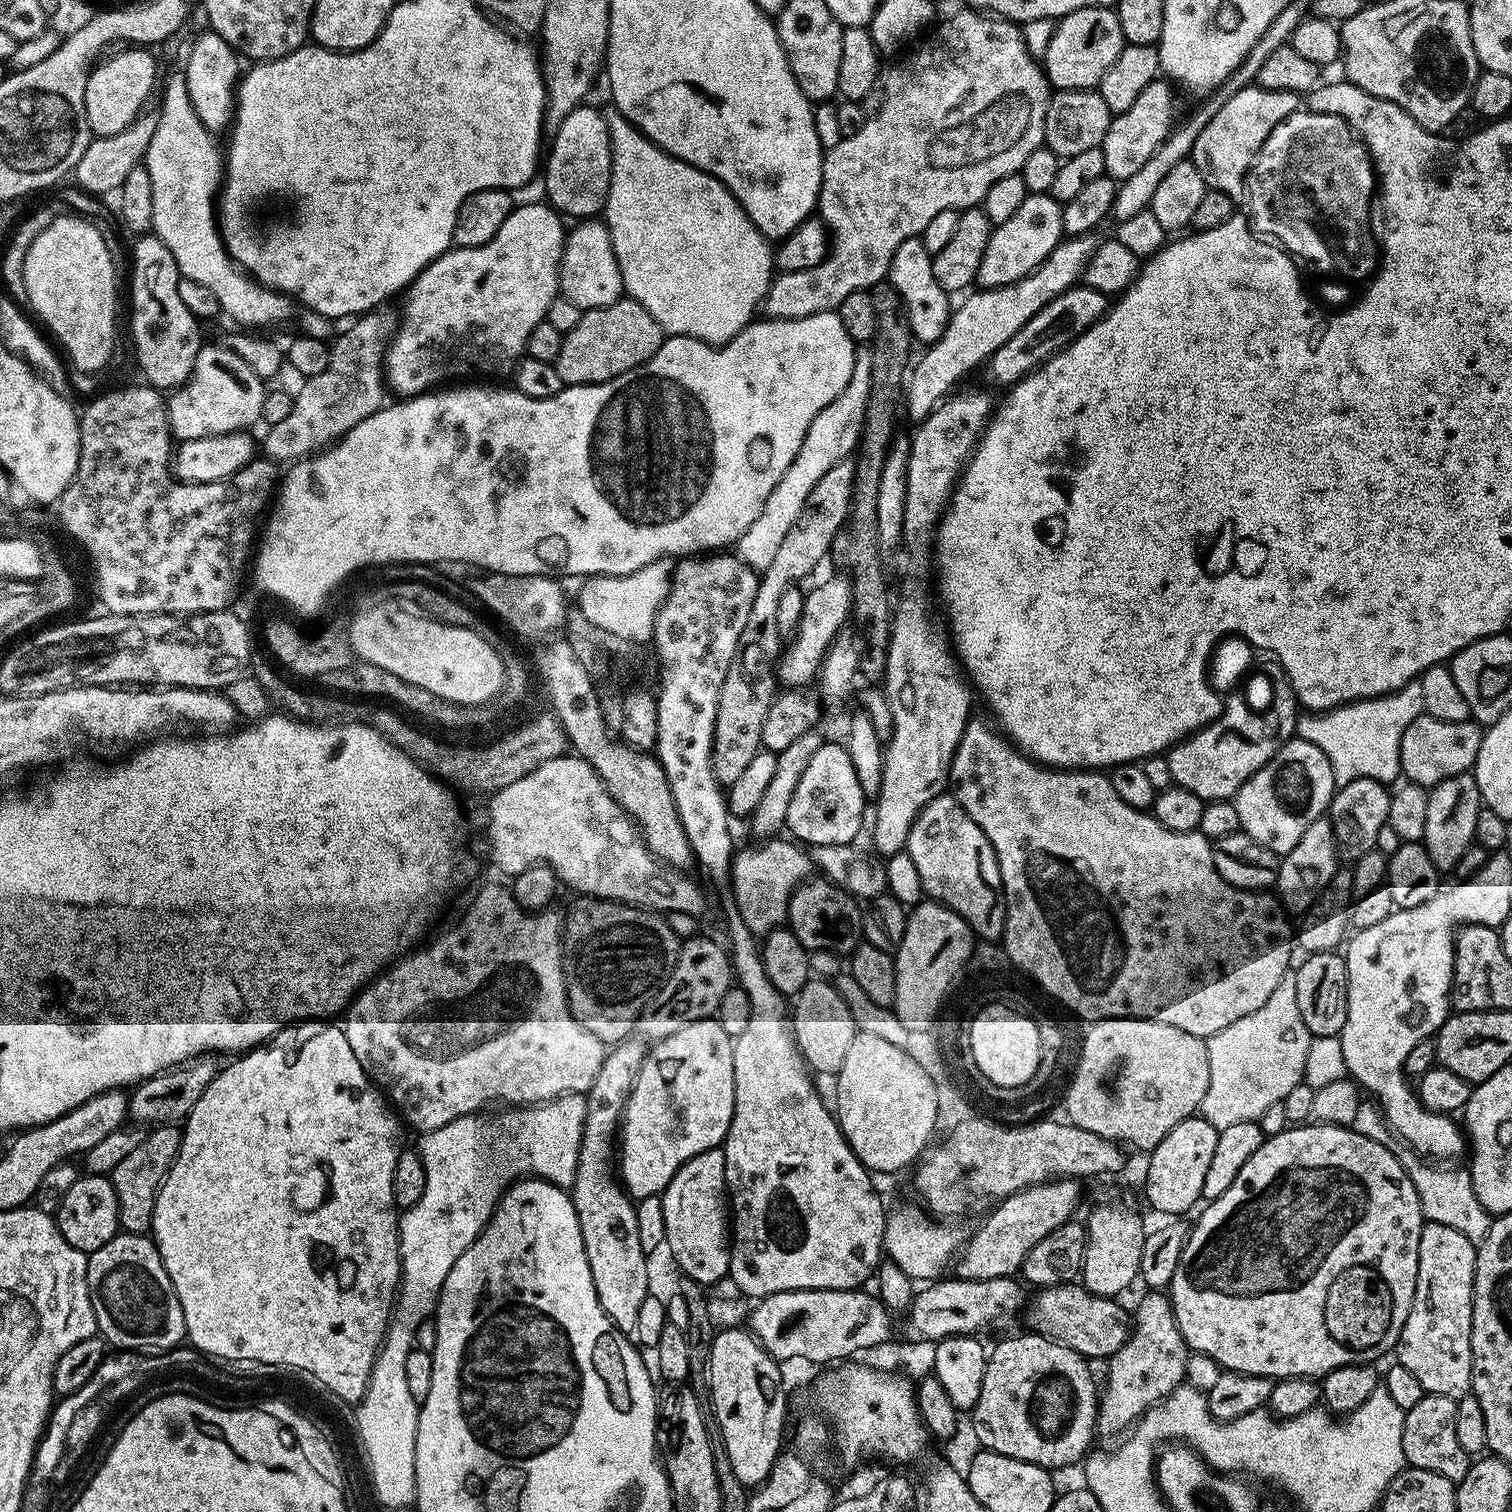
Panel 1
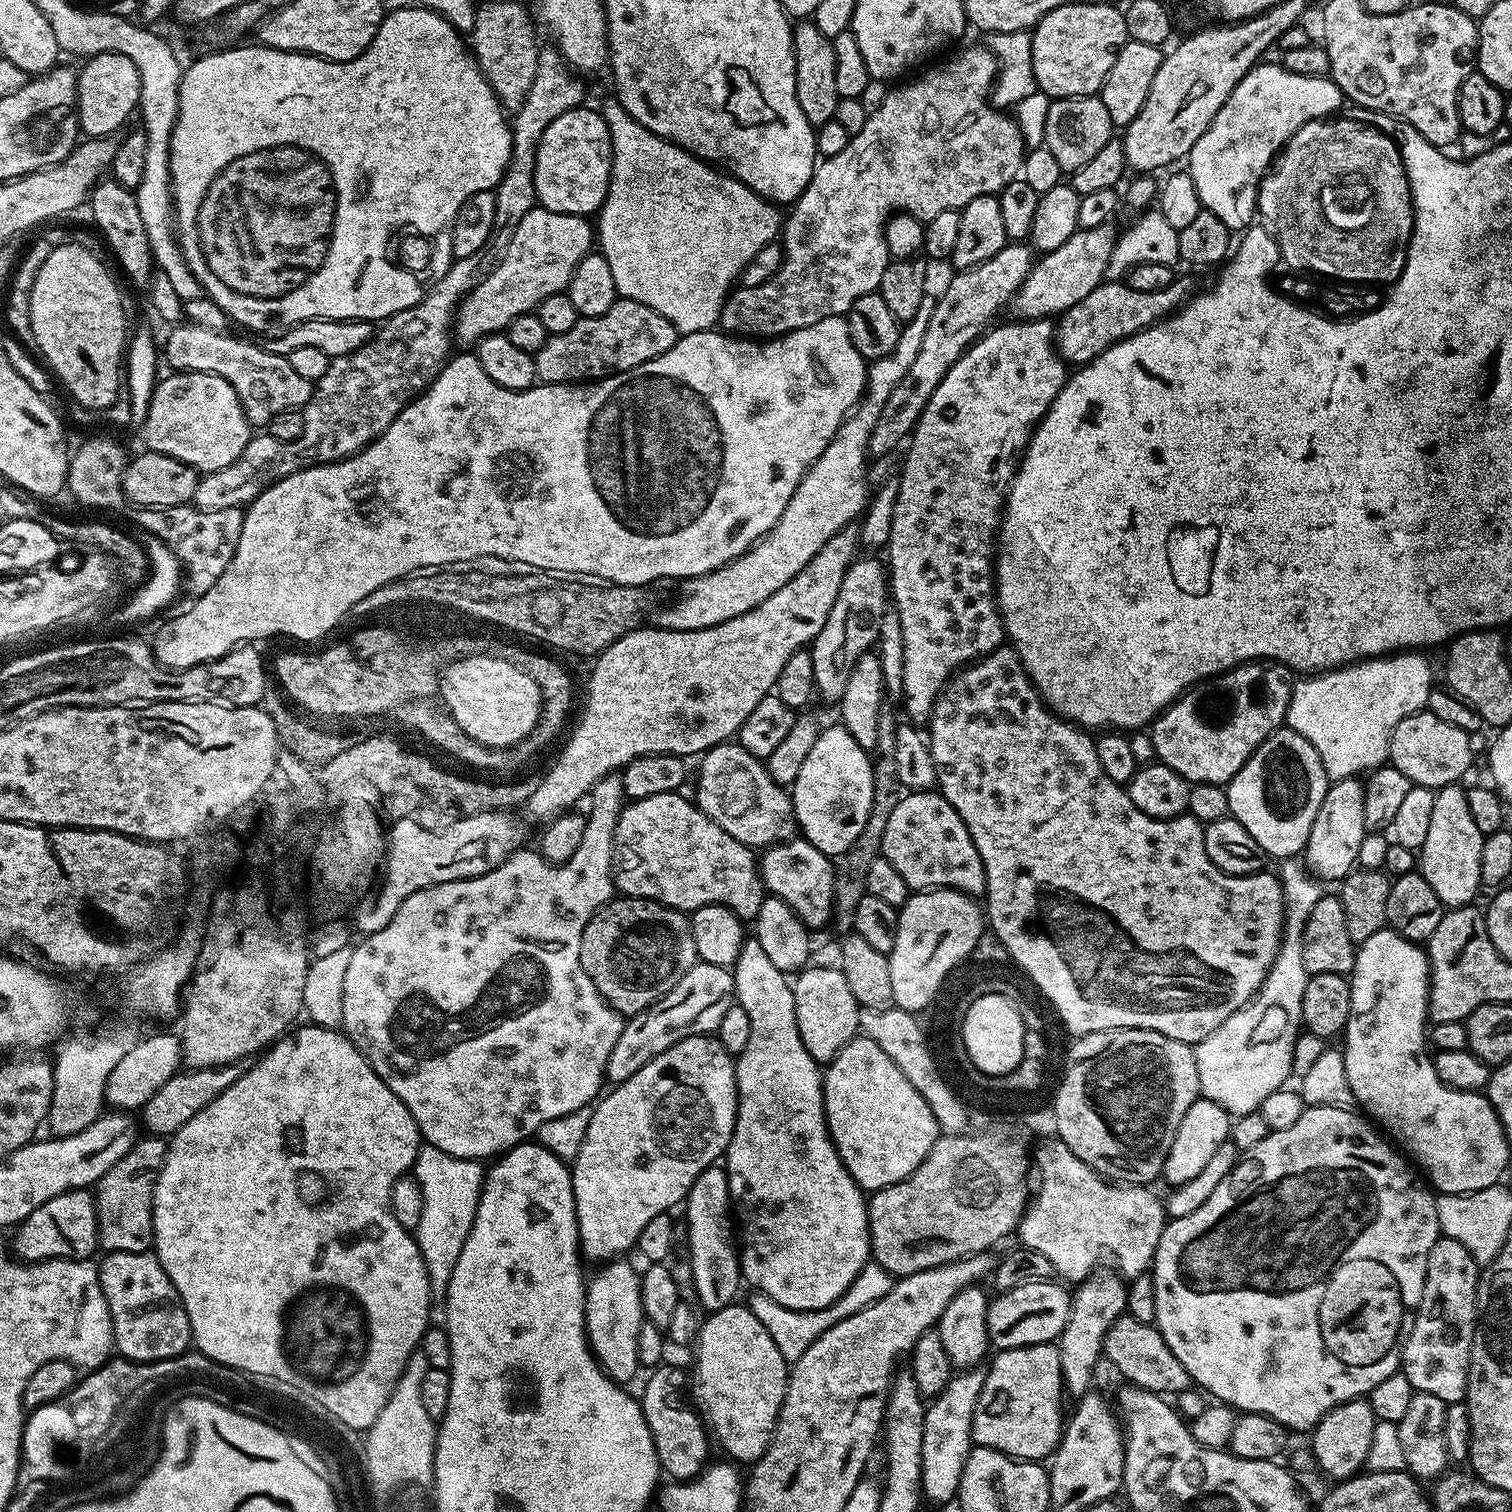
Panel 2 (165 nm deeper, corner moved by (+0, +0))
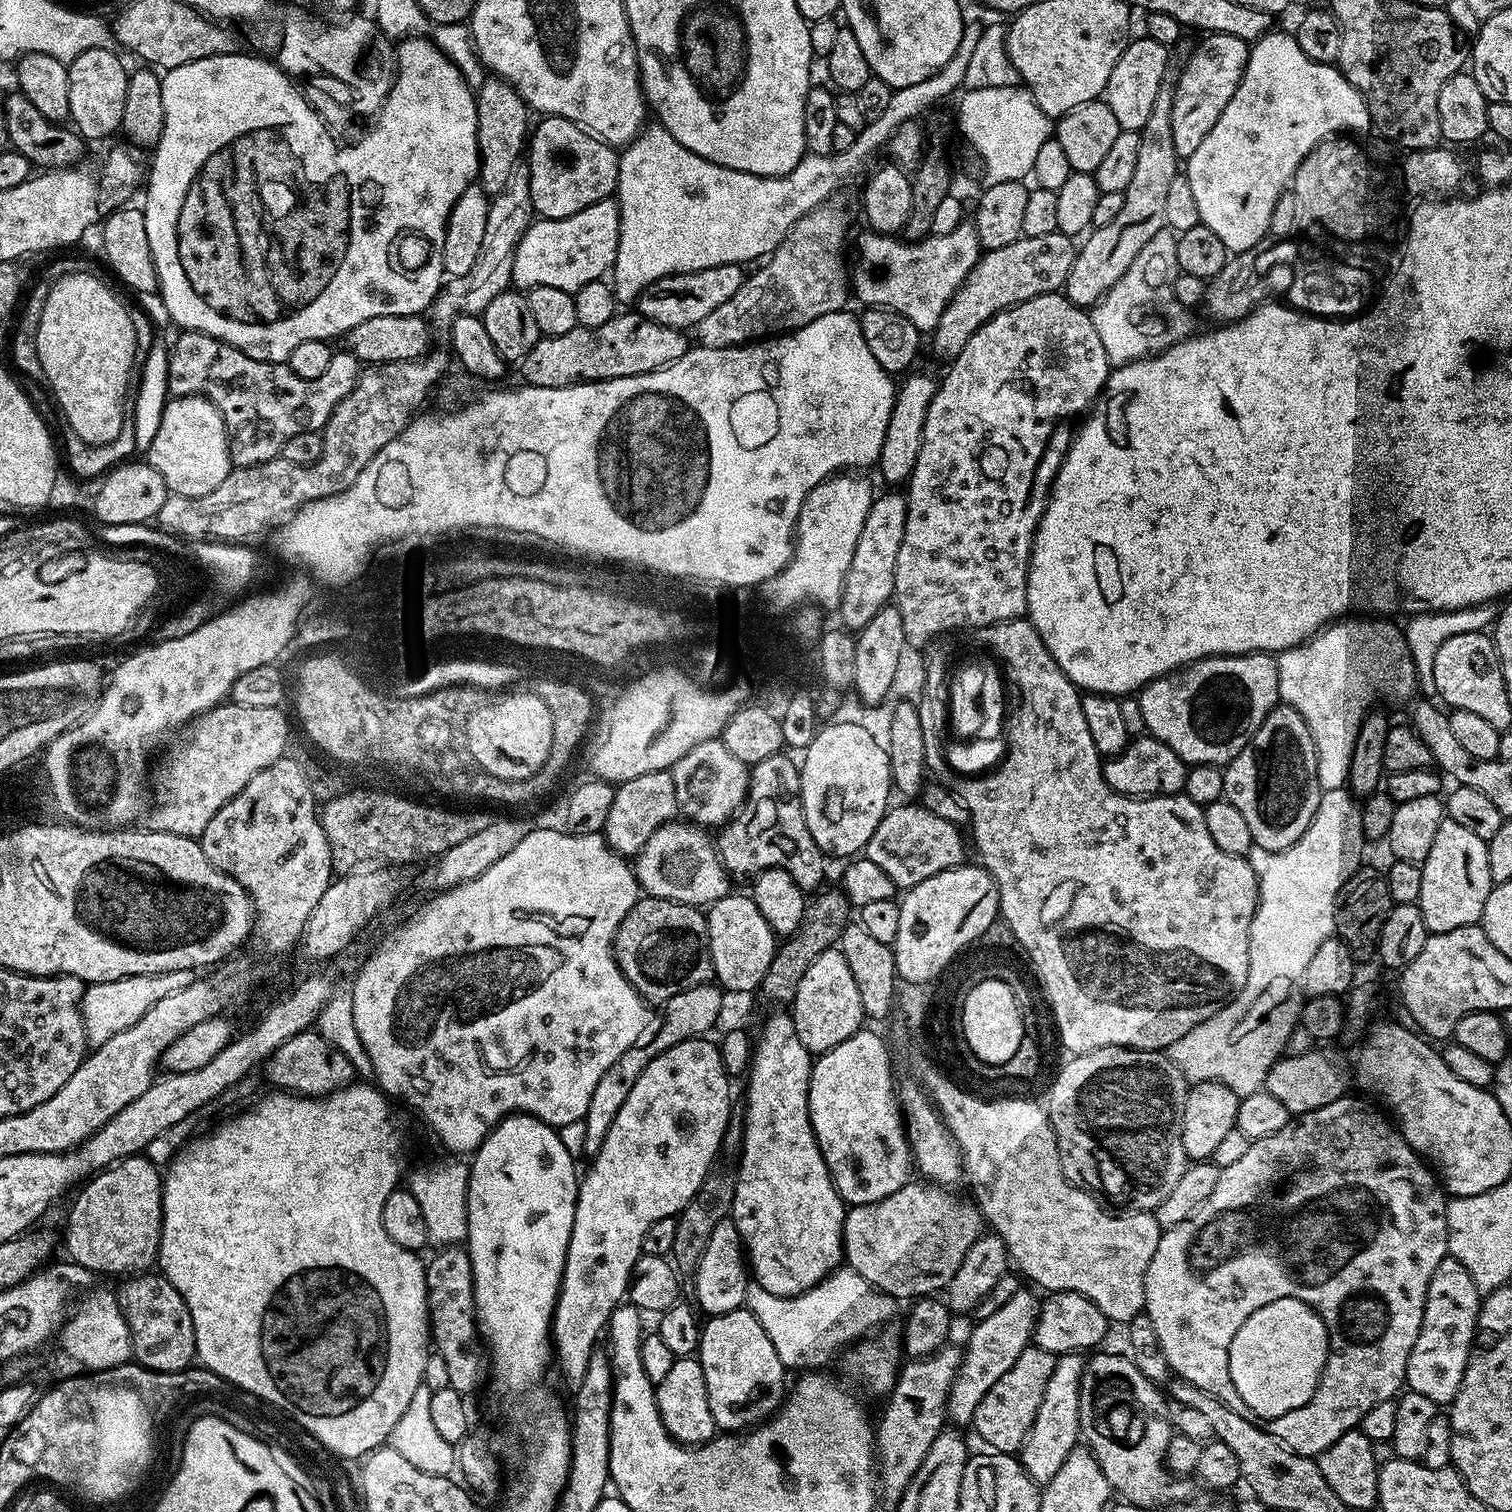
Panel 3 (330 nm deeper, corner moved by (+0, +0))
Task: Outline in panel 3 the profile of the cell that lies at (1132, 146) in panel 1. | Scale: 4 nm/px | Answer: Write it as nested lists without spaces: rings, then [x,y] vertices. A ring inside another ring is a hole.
[[[1234,34],[1205,35],[1204,40],[1188,56],[1184,69],[1180,72],[1180,81],[1174,84],[1174,110],[1170,114],[1170,123],[1174,128],[1174,146],[1176,154],[1187,158],[1202,146],[1202,138],[1214,130],[1214,122],[1222,118],[1226,102],[1234,98],[1234,90],[1240,85],[1244,67],[1250,51],[1249,41],[1234,38]]]

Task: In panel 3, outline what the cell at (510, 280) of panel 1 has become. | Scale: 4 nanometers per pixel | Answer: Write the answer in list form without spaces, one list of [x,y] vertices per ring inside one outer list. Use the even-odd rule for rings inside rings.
[[[615,199],[599,200],[578,214],[566,218],[533,219],[526,234],[518,242],[512,267],[512,284],[527,290],[538,286],[554,286],[557,290],[575,293],[586,282],[607,277],[618,254],[620,207]]]

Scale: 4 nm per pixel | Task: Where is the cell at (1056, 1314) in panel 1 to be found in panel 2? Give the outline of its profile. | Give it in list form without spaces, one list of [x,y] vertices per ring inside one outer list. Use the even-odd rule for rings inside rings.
[[[1130,1315],[1119,1316],[1114,1322],[1114,1326],[1110,1326],[1104,1339],[1102,1356],[1128,1379],[1125,1381],[1129,1385],[1144,1388],[1148,1392],[1175,1394],[1193,1387],[1186,1366],[1182,1366],[1182,1362],[1178,1362],[1178,1358],[1174,1358],[1170,1346],[1166,1346],[1166,1342],[1162,1338],[1159,1328],[1152,1324],[1138,1322]]]

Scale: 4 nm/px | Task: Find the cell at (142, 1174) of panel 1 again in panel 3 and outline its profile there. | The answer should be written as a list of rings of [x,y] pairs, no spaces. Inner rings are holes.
[[[137,1154],[117,1160],[97,1172],[75,1193],[76,1201],[64,1228],[64,1244],[71,1263],[89,1268],[94,1274],[144,1274],[151,1264],[153,1267],[157,1263],[164,1221],[164,1185],[161,1169],[156,1169],[155,1162],[146,1157]]]

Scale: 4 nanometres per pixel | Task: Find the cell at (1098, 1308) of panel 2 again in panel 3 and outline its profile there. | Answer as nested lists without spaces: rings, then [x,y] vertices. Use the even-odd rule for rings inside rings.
[[[1066,1352],[1056,1356],[1054,1374],[1050,1374],[1050,1382],[1046,1382],[1046,1394],[1042,1394],[1042,1406],[1038,1406],[1038,1414],[1034,1418],[1034,1426],[1030,1426],[1028,1436],[1022,1442],[1018,1459],[1020,1465],[1026,1470],[1026,1474],[1037,1486],[1043,1486],[1058,1474],[1062,1462],[1081,1443],[1080,1430],[1080,1379],[1084,1377],[1085,1357],[1078,1352]]]

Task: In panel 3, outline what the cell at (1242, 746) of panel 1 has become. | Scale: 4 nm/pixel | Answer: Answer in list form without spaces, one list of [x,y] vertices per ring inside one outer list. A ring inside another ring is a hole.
[[[1248,652],[1245,656],[1207,656],[1204,660],[1196,660],[1185,668],[1178,668],[1175,672],[1170,672],[1166,676],[1159,676],[1158,679],[1151,680],[1149,684],[1145,684],[1140,689],[1138,699],[1142,708],[1142,717],[1145,718],[1147,731],[1154,738],[1166,742],[1166,746],[1170,746],[1170,750],[1174,750],[1174,754],[1178,754],[1178,758],[1182,758],[1185,764],[1189,766],[1193,764],[1218,764],[1226,766],[1252,741],[1252,735],[1258,730],[1258,726],[1262,726],[1262,722],[1266,722],[1270,710],[1277,707],[1280,700],[1278,670],[1276,669],[1275,659],[1266,652]]]

